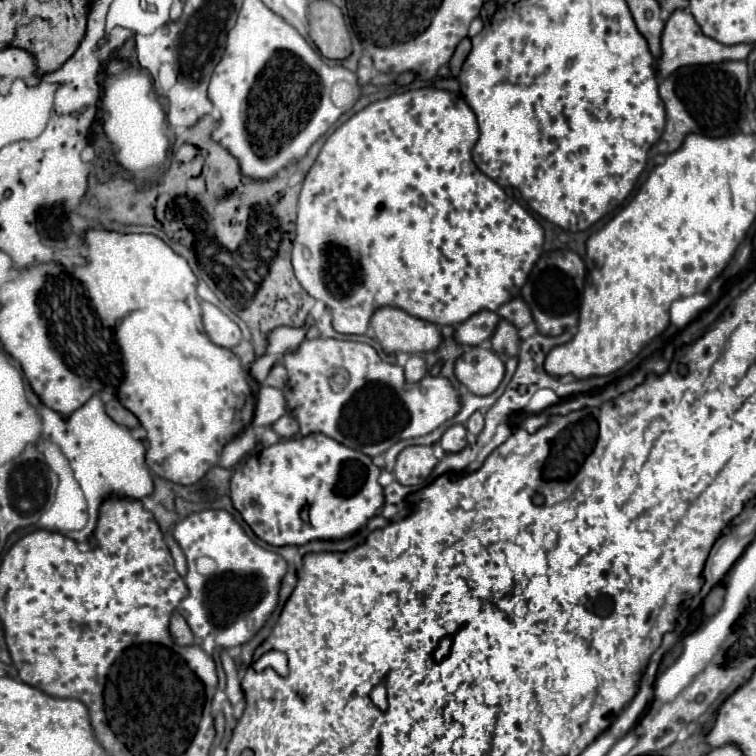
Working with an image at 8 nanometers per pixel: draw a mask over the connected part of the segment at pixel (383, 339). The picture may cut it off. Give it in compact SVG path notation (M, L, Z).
M378 308L370 326L386 354L426 354L438 350L442 344L442 334L436 324L414 318L400 308Z

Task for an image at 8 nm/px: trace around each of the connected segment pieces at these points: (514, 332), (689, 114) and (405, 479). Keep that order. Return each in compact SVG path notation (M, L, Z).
M500 320L494 336L492 336L492 348L496 354L504 354L504 356L516 356L520 346L520 338L518 338L518 328L514 328L514 324L510 324L508 320Z
M720 62L710 66L686 66L664 78L660 84L660 98L666 106L666 128L656 144L658 152L668 154L682 146L688 132L704 136L726 136L738 128L740 118L746 114L746 90L748 90L748 64Z
M408 446L398 454L394 466L394 478L402 486L426 486L438 460L432 454L432 446Z

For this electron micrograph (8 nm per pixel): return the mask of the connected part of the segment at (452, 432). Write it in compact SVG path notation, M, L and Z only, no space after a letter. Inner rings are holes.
M456 424L456 426L450 426L444 436L440 438L440 446L446 450L446 452L460 452L462 448L466 448L466 428Z

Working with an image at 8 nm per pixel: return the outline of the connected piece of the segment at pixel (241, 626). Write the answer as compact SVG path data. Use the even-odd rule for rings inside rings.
M202 510L190 514L176 524L174 538L188 562L188 574L184 578L188 596L176 610L186 616L194 636L214 636L220 648L232 648L248 642L264 626L278 604L280 580L289 571L286 560L276 552L268 552L254 544L244 534L242 526L224 510ZM204 557L216 560L218 572L214 576L198 574L196 564Z

